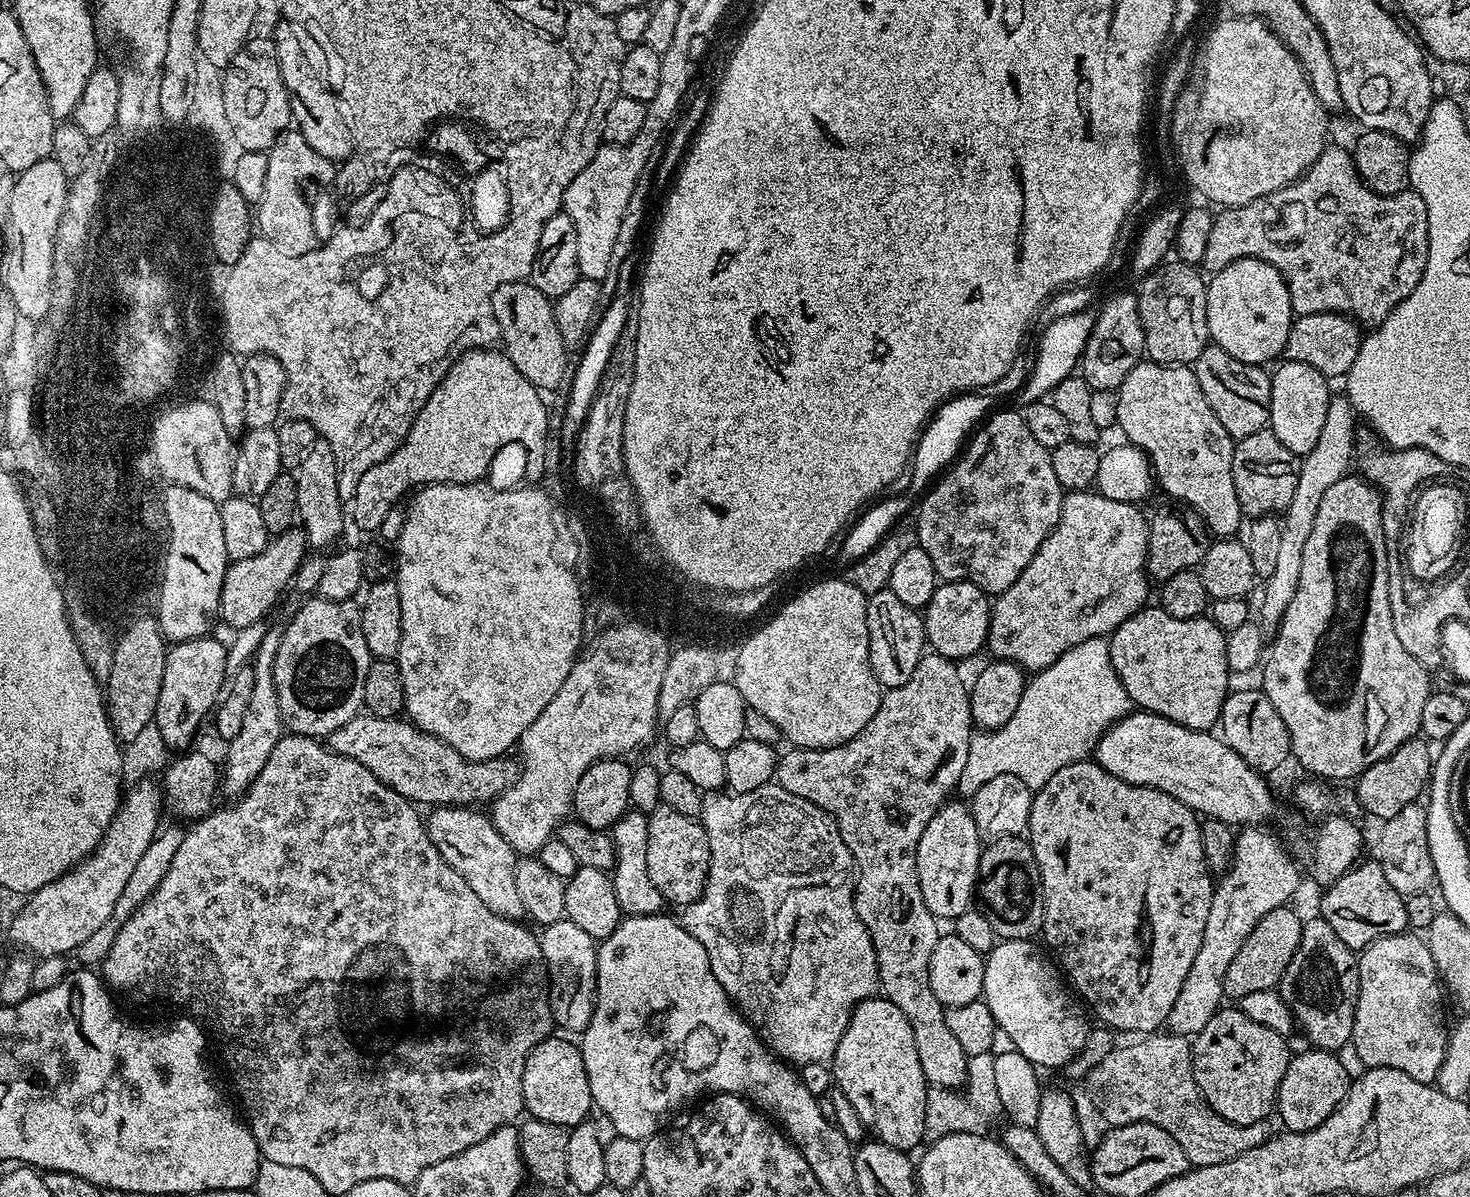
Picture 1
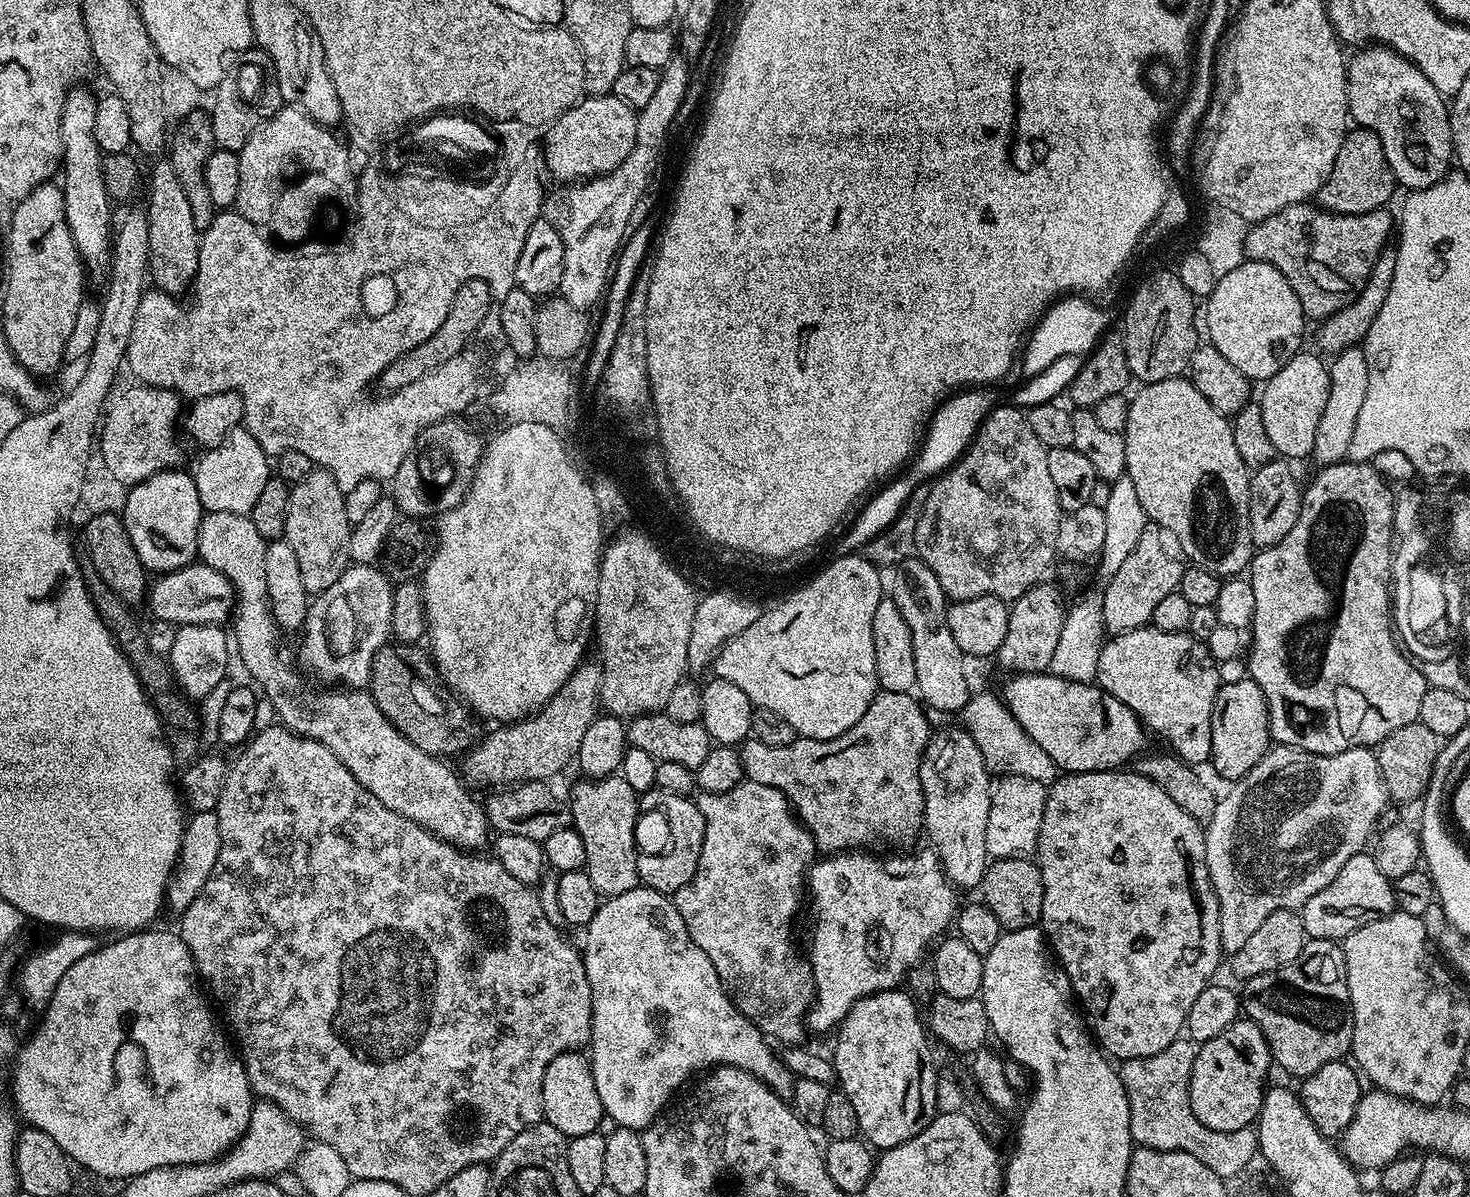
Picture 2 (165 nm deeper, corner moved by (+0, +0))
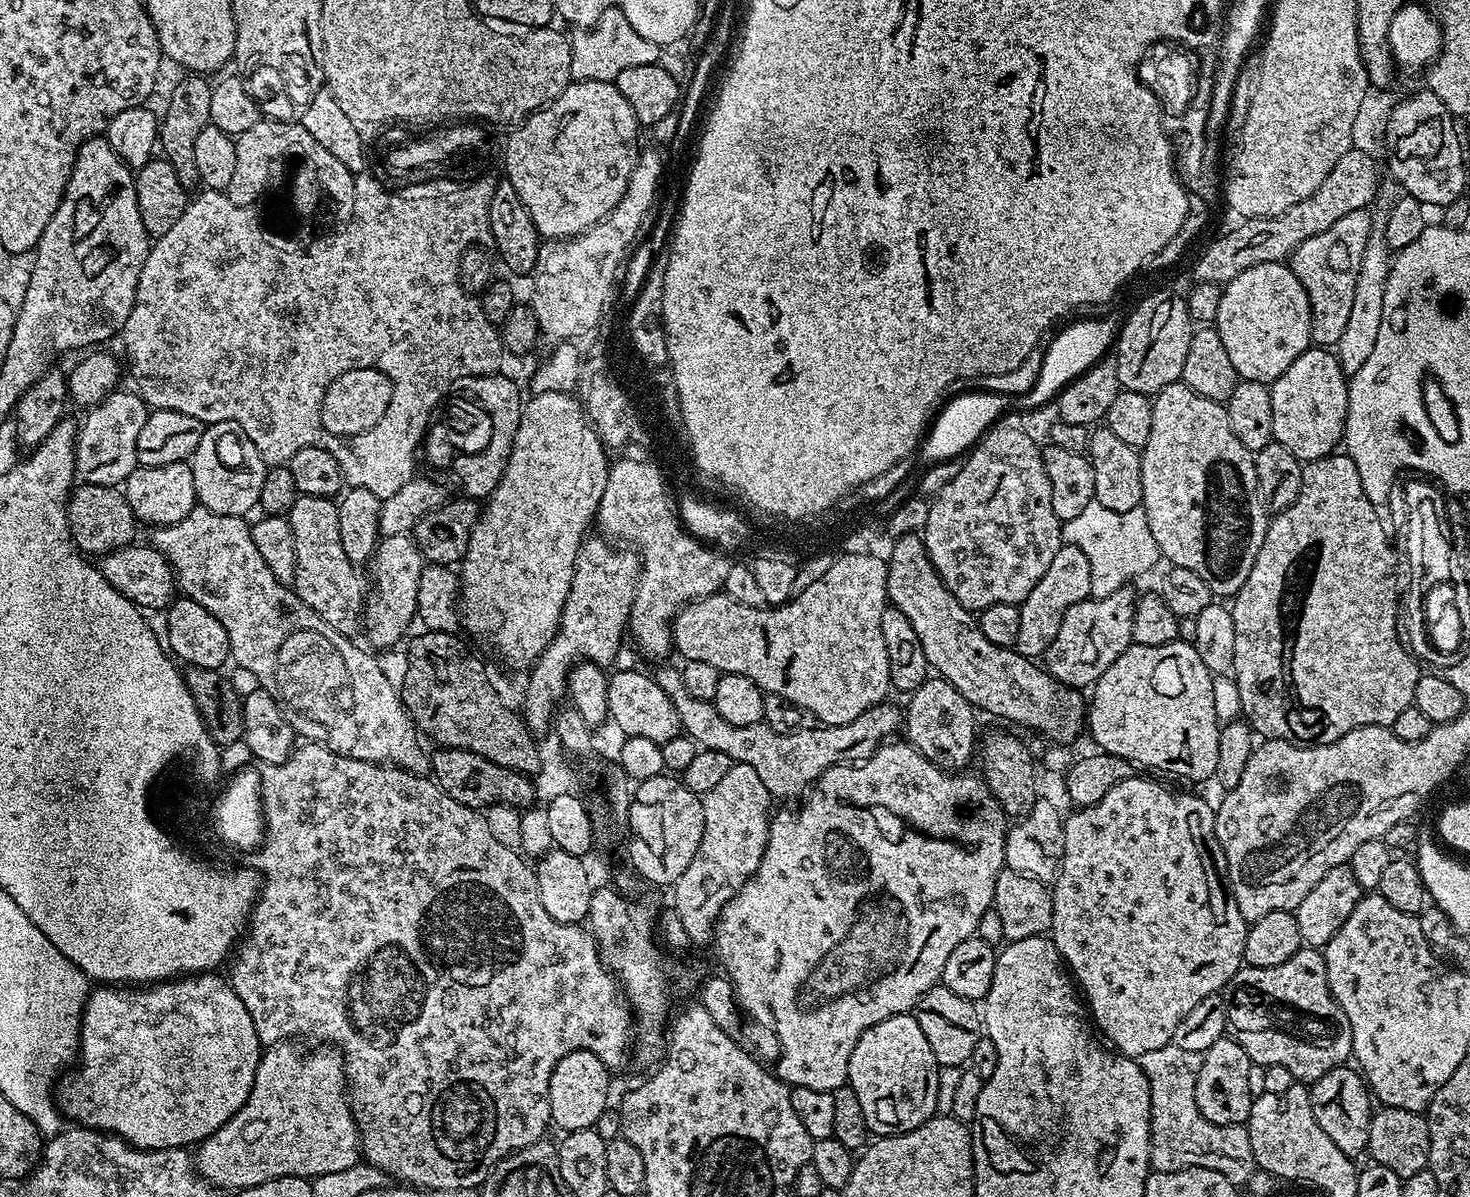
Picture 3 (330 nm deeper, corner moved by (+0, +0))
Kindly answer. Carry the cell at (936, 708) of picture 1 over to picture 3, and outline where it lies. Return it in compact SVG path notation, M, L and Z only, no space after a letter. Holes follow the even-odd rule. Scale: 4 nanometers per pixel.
M679 667L660 668L654 672L654 679L658 686L662 686L662 690L666 690L670 702L674 702L683 735L689 736L701 749L718 750L718 754L726 754L726 758L737 764L751 766L758 778L762 778L762 786L766 786L768 795L777 801L795 801L803 797L816 779L835 764L867 760L881 744L895 737L892 735L896 731L899 733L902 728L901 709L896 709L891 702L875 704L849 724L813 726L797 732L775 732L763 722L754 726L730 726L730 722L720 717L711 700L694 698L694 694L686 690Z

